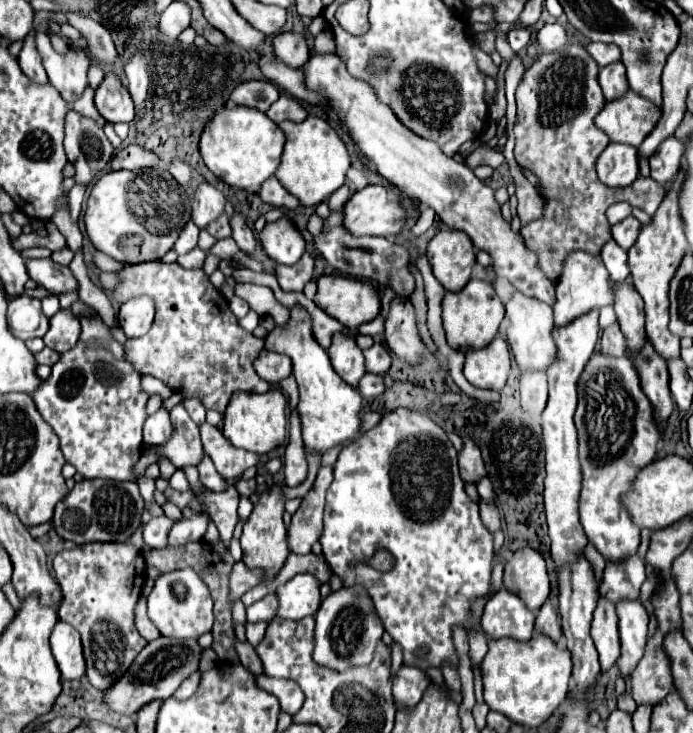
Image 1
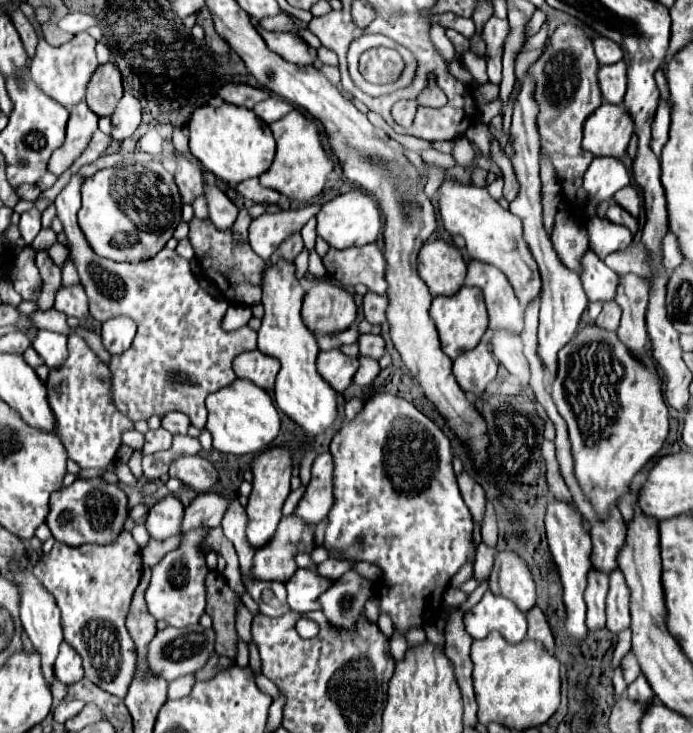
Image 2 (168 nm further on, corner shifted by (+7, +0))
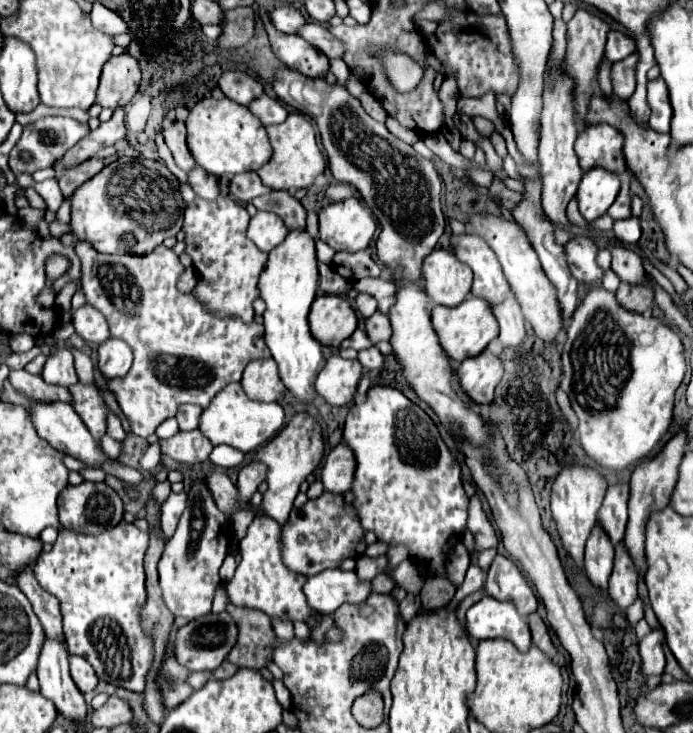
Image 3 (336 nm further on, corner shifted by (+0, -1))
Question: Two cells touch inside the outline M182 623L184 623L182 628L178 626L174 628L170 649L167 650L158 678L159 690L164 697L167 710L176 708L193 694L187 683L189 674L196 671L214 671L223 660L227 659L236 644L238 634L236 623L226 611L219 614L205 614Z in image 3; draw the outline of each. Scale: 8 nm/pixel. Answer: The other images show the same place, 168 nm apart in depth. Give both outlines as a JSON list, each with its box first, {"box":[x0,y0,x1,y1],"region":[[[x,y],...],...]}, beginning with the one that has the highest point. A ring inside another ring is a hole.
[{"box":[170,611,238,673],"region":[[[223,611],[219,614],[205,614],[200,618],[189,619],[182,628],[174,628],[170,648],[180,665],[187,668],[190,673],[196,671],[214,671],[222,661],[227,659],[230,651],[236,644],[238,629],[231,615]]]},{"box":[158,648,193,710],"region":[[[172,648],[168,649],[158,678],[159,690],[167,710],[176,708],[193,694],[187,683],[189,674],[189,670],[173,658]]]}]

